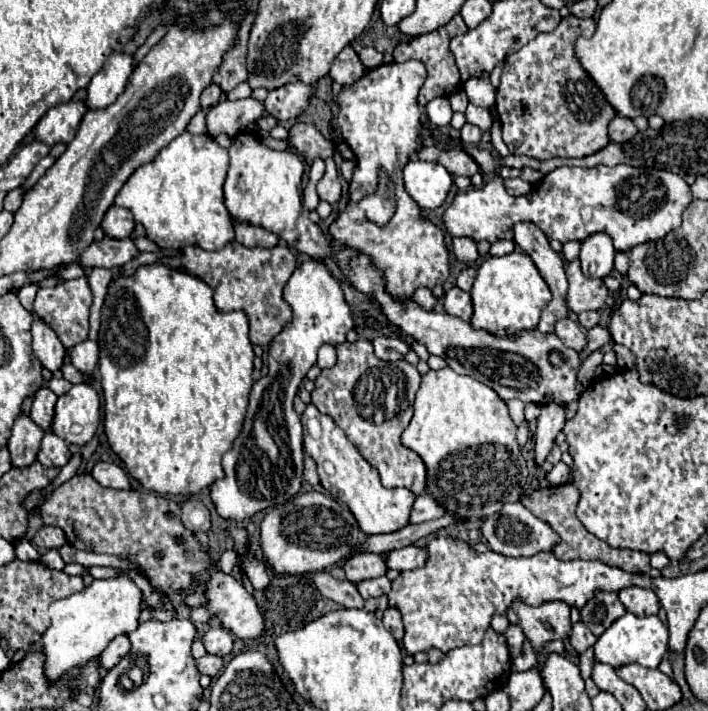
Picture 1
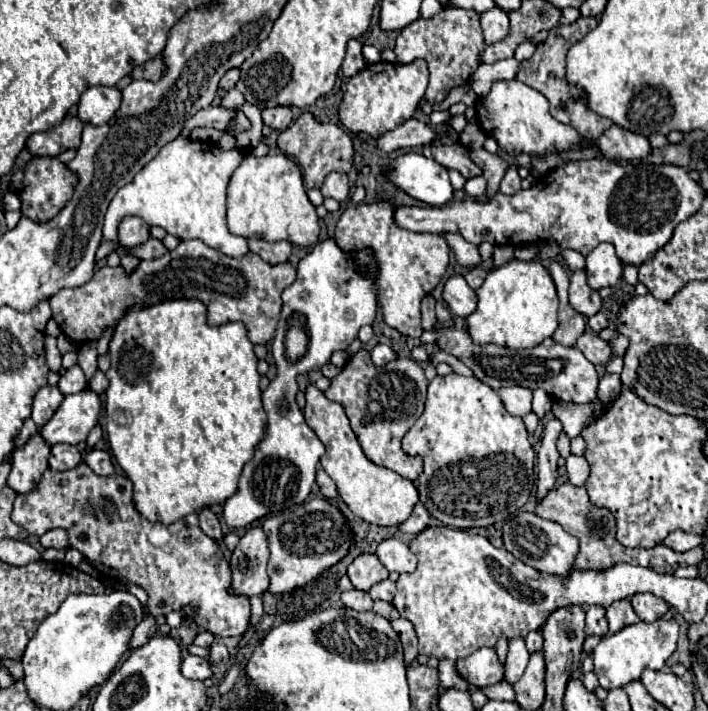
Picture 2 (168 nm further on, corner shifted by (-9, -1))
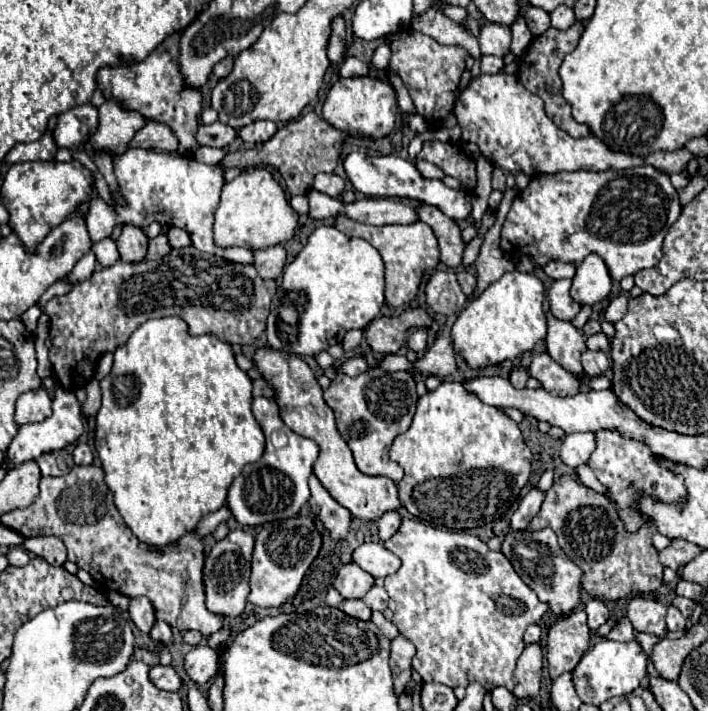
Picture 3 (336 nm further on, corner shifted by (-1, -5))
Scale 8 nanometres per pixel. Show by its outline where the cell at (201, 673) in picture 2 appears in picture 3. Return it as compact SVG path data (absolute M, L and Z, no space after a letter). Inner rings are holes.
M155 665L155 667L151 667L149 677L159 689L165 689L165 691L179 691L181 689L181 677L173 665L167 665L167 667Z

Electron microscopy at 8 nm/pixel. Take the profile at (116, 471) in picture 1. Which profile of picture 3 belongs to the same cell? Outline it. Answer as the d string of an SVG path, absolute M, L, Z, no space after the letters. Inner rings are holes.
M77 443L75 451L73 451L73 461L77 465L91 465L93 463L93 453L87 443Z

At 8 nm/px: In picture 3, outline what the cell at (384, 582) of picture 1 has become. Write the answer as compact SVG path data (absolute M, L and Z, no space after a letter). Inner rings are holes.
M373 585L373 587L371 587L367 593L365 593L363 601L365 601L365 603L367 603L367 607L371 607L371 609L385 611L385 609L387 609L389 595L387 595L387 591L385 591L383 587L377 587L377 585Z

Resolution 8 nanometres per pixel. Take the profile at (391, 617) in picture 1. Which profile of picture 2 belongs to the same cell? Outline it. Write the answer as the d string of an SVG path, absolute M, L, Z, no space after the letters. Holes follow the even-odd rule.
M399 617L397 621L391 621L391 625L393 625L393 629L397 631L397 635L399 635L401 643L403 643L405 665L413 663L417 659L417 633L415 633L413 625L403 617Z

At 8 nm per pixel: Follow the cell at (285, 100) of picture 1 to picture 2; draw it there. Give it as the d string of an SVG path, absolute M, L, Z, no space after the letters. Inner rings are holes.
M273 107L273 109L263 109L263 123L271 129L283 131L289 127L289 123L293 121L293 113L289 107Z

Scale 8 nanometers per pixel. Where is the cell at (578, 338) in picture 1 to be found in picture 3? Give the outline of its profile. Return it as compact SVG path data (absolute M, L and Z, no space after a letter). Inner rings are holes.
M583 351L581 365L589 377L603 375L609 369L609 357L603 351Z

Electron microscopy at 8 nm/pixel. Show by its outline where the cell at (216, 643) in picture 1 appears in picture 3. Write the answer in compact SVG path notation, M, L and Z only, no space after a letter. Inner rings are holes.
M197 645L193 647L187 655L185 655L185 669L189 673L189 677L197 683L203 685L207 683L211 677L217 675L219 671L219 663L217 663L217 651L213 651L211 647L203 647Z

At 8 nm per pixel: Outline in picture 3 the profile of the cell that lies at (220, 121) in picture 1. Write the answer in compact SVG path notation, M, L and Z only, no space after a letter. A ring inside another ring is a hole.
M147 123L131 141L131 147L155 147L161 151L177 151L179 147L179 139L175 137L175 133L171 131L171 127L167 127L167 123Z

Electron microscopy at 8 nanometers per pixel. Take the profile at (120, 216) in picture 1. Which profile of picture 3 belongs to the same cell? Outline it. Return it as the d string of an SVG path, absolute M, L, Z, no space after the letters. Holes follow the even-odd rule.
M123 225L121 235L117 239L117 249L123 261L127 263L137 263L143 261L145 253L147 253L147 235L143 233L143 229L135 227L135 225Z

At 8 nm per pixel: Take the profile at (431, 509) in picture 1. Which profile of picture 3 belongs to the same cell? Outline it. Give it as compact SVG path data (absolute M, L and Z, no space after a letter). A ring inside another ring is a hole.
M389 511L385 513L377 525L379 525L379 537L381 541L387 541L391 535L395 535L395 531L399 531L399 523L403 521L403 515L399 511Z

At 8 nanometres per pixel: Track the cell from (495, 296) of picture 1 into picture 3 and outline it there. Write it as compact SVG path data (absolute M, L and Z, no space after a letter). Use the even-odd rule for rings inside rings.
M517 269L505 273L459 313L451 329L453 347L469 367L499 365L505 359L517 359L523 353L533 351L547 335L543 301L545 287L533 273L521 273Z

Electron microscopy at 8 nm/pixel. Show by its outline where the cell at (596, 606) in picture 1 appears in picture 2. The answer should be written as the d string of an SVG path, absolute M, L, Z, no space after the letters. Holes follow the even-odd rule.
M627 599L615 601L611 607L607 607L607 621L609 621L609 633L617 633L627 625L633 625L639 621L635 615L631 603Z

